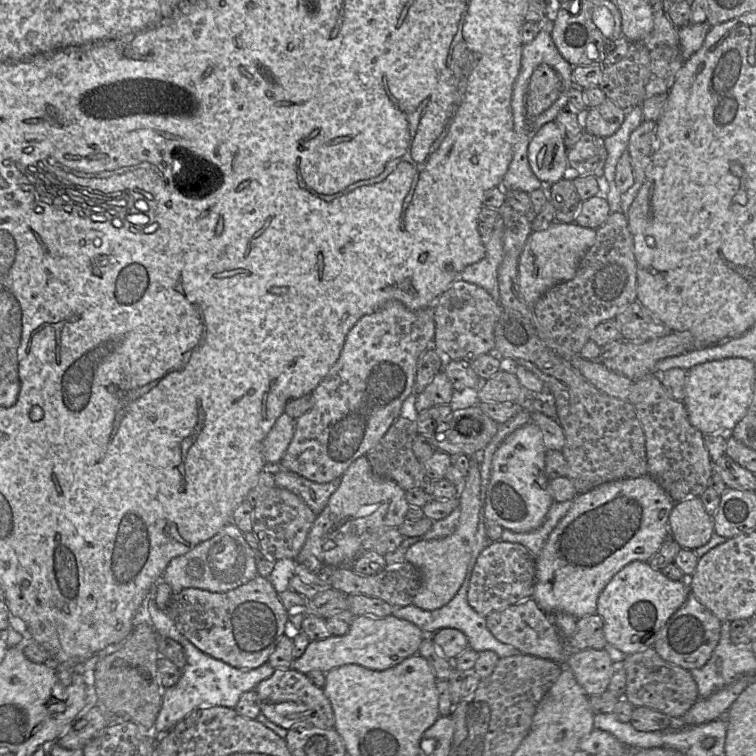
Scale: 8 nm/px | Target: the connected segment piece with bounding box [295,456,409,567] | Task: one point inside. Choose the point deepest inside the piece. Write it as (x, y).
(364, 504)

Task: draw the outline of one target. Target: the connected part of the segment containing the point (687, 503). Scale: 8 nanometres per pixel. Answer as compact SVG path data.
M689 497L675 503L669 516L669 530L683 549L705 545L714 533L714 523L700 497Z

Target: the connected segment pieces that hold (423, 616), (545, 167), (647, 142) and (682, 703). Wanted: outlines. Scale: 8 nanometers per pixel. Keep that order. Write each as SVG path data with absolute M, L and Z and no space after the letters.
M481 514L481 525L479 526L479 531L476 532L475 544L473 546L470 558L470 565L466 572L464 582L458 590L457 594L446 605L435 610L423 610L411 604L404 607L394 607L392 615L413 623L427 636L432 636L435 632L443 628L458 629L467 637L469 649L472 649L476 652L492 651L496 653L499 658L521 654L519 650L514 648L513 646L504 644L497 640L486 626L486 617L478 614L468 604L467 592L471 573L478 556L480 555L482 550L488 545L488 543L489 540L486 535L486 521L484 518L484 514Z
M557 122L544 124L530 138L528 160L536 177L550 186L569 175L567 148Z
M643 120L630 135L628 152L634 172L634 184L627 192L621 194L622 212L625 215L645 181L647 168L655 150L656 125L654 121Z
M653 647L623 656L626 674L624 698L634 707L648 707L673 720L680 719L699 698L698 689L689 670L663 660Z

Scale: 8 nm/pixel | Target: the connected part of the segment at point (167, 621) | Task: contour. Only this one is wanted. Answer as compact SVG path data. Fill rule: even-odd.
M153 593L148 603L148 612L157 635L178 642L183 647L186 658L178 682L170 688L162 689L161 708L154 724L157 740L196 709L213 706L234 708L243 693L255 689L261 681L269 678L275 671L275 668L267 662L255 669L240 670L203 653L177 630L166 611L157 607Z

